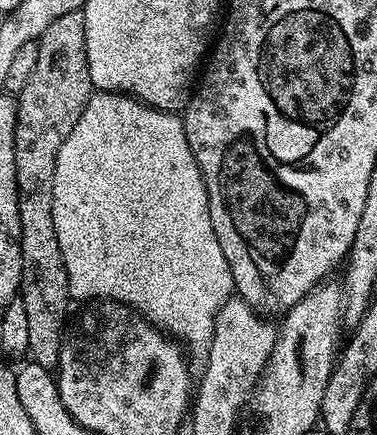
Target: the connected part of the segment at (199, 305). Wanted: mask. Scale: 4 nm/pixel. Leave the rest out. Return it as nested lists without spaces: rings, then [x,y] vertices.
[[[92,93],[76,127],[69,133],[61,150],[57,152],[57,168],[53,172],[53,228],[57,228],[57,244],[61,244],[61,256],[65,260],[72,299],[91,298],[87,300],[120,302],[142,314],[164,334],[188,347],[191,345],[193,349],[203,352],[210,346],[215,321],[221,308],[233,297],[235,281],[229,272],[225,252],[221,252],[221,244],[217,244],[217,232],[213,232],[213,220],[209,220],[209,200],[205,180],[193,156],[193,148],[189,148],[189,140],[185,140],[183,119],[178,113],[157,110],[146,102],[139,101],[138,98],[132,98],[130,94]]]

